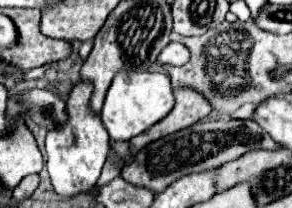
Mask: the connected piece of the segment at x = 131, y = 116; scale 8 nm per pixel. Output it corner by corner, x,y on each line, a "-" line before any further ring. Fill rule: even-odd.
118,72
114,76
104,108
102,108
102,122
110,134
110,140
130,140
144,130
148,130
152,124
162,120
166,112
174,106
174,94
170,78
162,72

